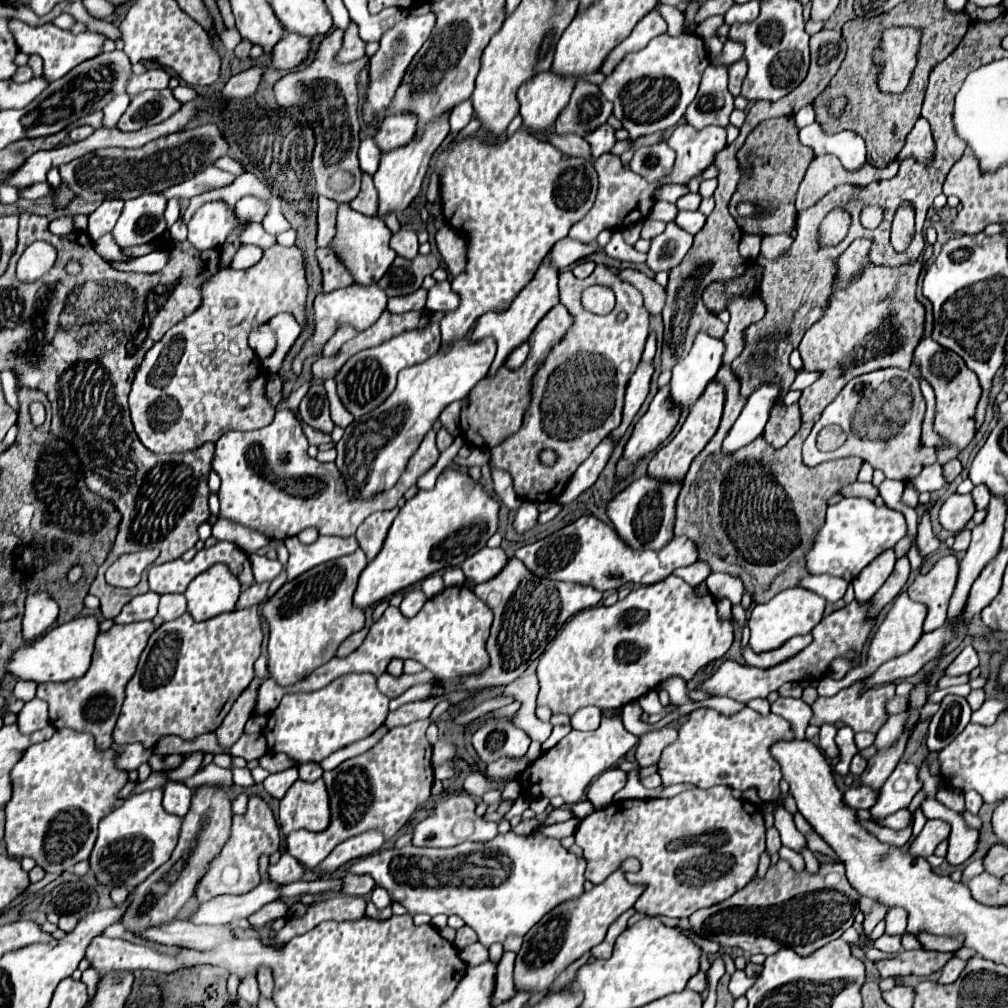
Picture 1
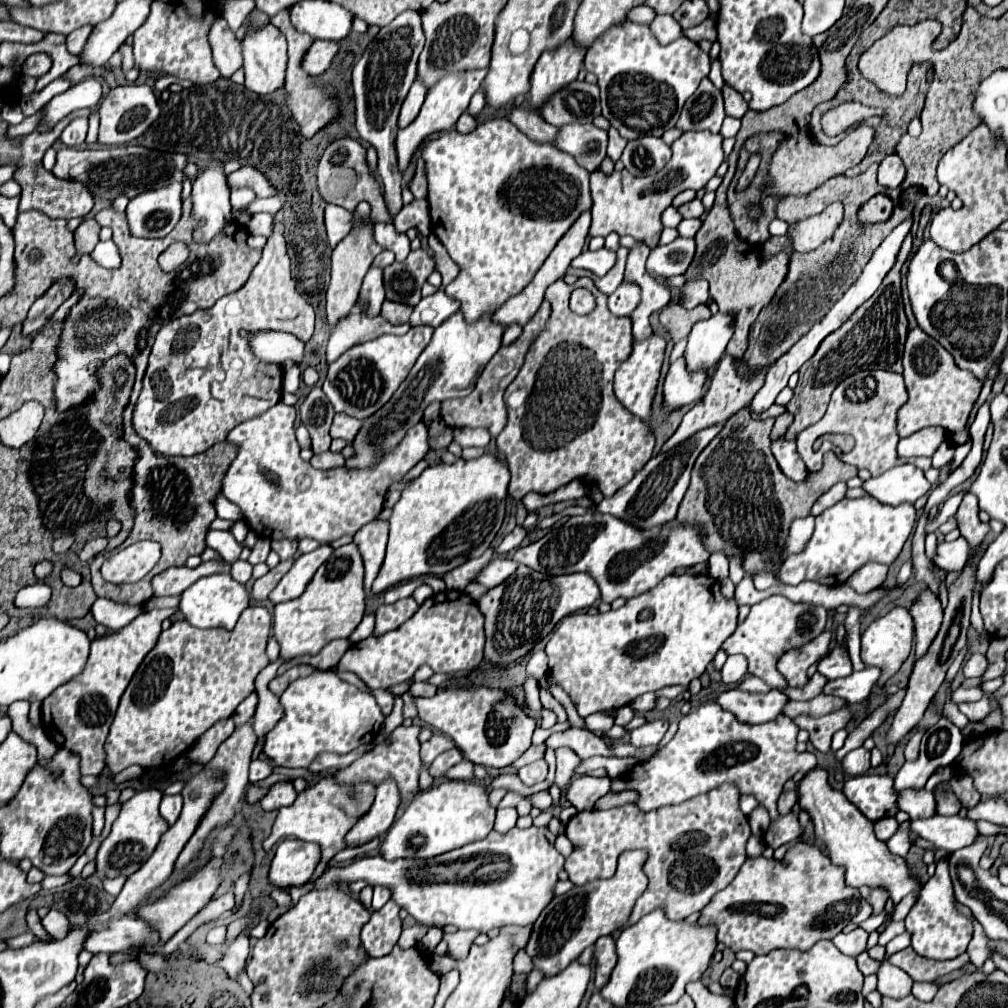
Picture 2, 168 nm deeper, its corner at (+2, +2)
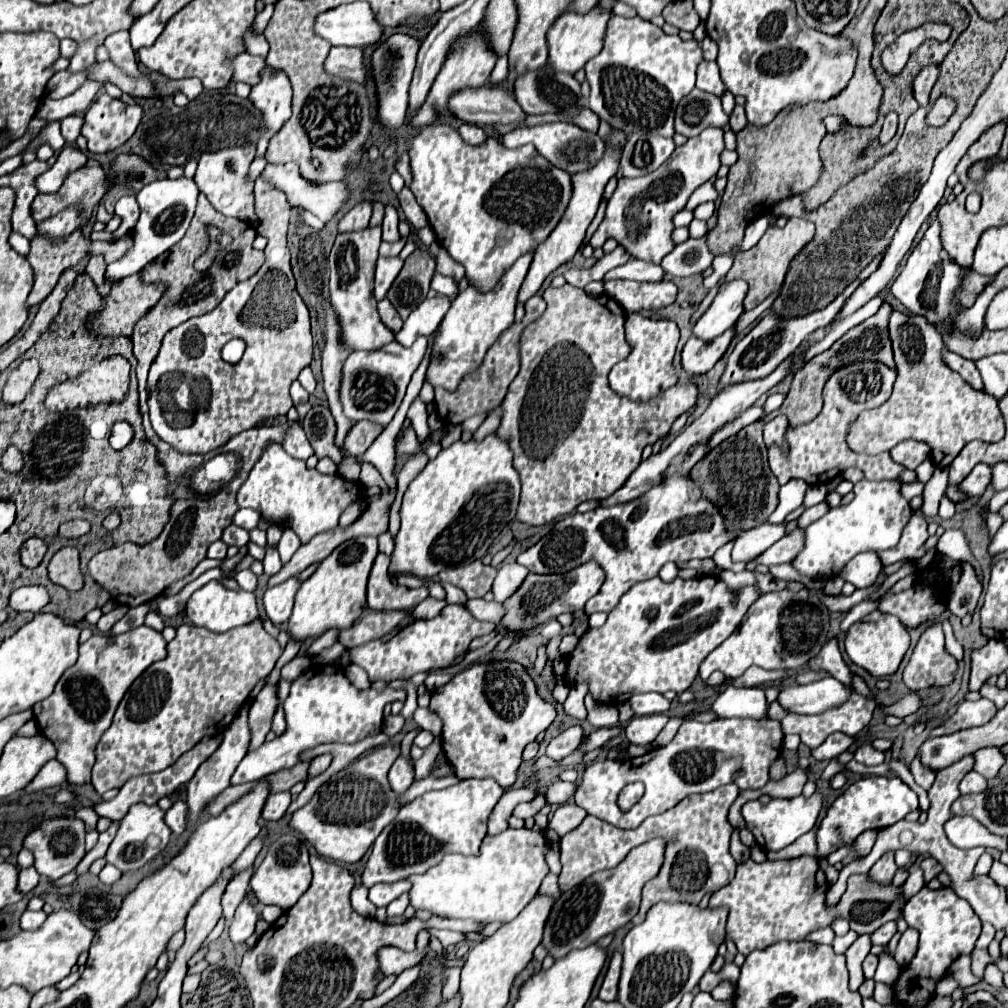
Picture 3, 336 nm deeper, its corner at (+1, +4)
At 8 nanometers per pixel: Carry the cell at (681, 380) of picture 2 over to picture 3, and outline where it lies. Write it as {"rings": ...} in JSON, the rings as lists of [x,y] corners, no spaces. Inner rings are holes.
{"rings":[[[728,328],[722,336],[714,338],[712,342],[704,342],[698,340],[696,336],[692,336],[684,350],[682,350],[682,368],[690,374],[690,376],[698,376],[698,374],[706,374],[728,350],[730,342],[736,336],[736,328]]]}

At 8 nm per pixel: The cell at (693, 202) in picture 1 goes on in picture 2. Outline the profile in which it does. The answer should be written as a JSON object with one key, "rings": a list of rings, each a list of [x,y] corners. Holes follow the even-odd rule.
{"rings":[[[695,198],[695,200],[687,202],[687,204],[683,204],[683,206],[679,208],[679,212],[681,212],[683,218],[701,218],[701,216],[703,216],[701,198]]]}

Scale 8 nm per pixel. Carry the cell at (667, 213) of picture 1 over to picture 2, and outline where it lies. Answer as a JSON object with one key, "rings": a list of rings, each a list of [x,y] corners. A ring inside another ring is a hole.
{"rings":[[[669,206],[669,208],[661,214],[661,222],[663,222],[663,226],[669,226],[669,228],[677,228],[677,224],[679,224],[681,220],[683,220],[683,218],[681,218],[681,214],[677,212],[675,206]]]}

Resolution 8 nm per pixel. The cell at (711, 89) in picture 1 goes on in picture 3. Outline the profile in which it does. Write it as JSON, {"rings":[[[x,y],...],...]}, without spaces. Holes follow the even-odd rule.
{"rings":[[[694,88],[690,96],[686,96],[676,108],[674,128],[686,138],[700,134],[704,128],[722,128],[724,124],[728,124],[728,116],[720,106],[720,98],[698,88]]]}

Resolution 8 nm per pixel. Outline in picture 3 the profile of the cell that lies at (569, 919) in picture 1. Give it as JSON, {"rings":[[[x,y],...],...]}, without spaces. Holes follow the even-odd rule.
{"rings":[[[664,838],[644,842],[636,846],[616,868],[596,872],[576,888],[560,894],[544,930],[542,944],[546,946],[548,954],[552,954],[558,960],[566,956],[570,950],[586,948],[598,942],[602,936],[612,934],[620,926],[628,924],[638,912],[640,892],[644,884],[660,872],[660,866],[664,862],[664,848],[666,848]]]}

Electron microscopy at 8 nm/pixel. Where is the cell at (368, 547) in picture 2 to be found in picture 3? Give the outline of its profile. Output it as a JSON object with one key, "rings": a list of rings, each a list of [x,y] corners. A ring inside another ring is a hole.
{"rings":[[[378,554],[370,580],[368,580],[368,608],[370,610],[388,612],[388,610],[414,608],[424,598],[428,598],[428,586],[420,586],[420,588],[396,586],[388,576],[388,564],[390,564],[390,558],[384,554]]]}

